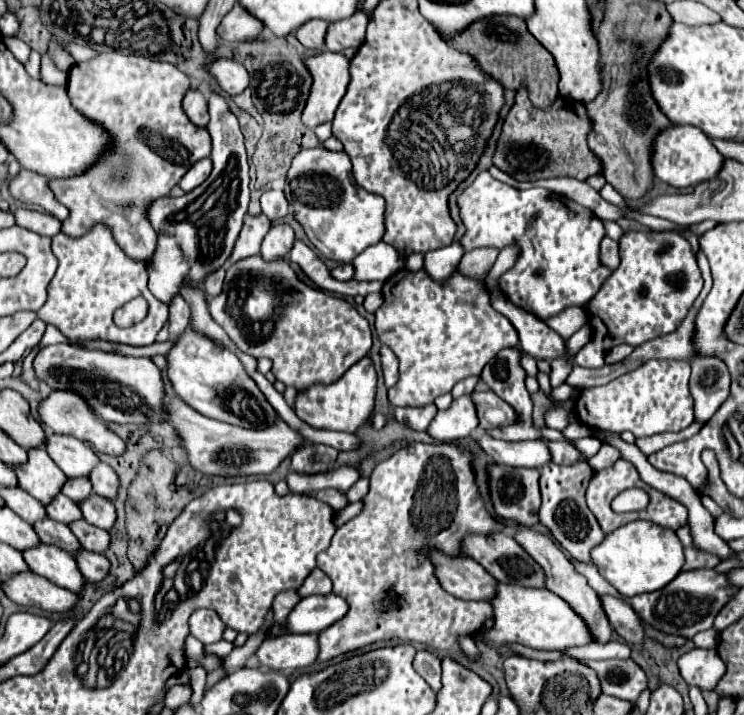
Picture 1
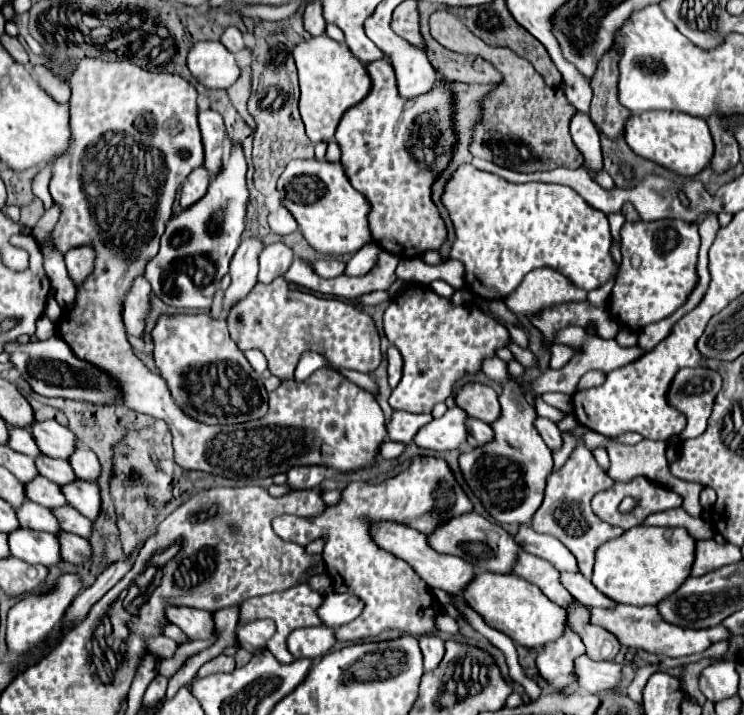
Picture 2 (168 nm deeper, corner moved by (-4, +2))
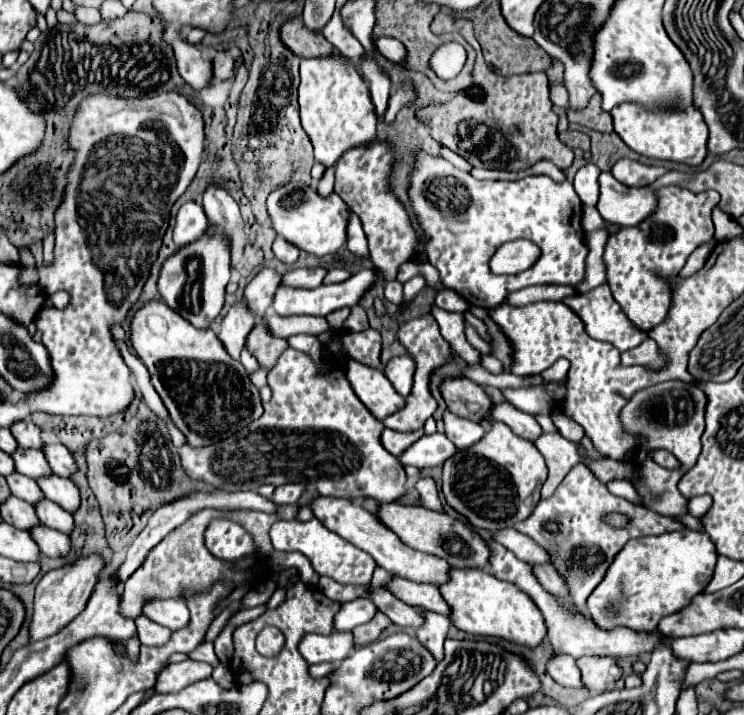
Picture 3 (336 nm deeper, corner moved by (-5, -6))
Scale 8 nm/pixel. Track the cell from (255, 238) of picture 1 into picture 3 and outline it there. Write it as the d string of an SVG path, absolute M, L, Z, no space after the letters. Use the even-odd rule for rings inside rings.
M239 299L239 303L231 305L229 313L223 317L217 337L223 341L223 345L231 353L231 357L239 359L239 353L245 347L245 337L251 331L251 325L255 325L255 319L257 319L255 313L251 313L251 309L247 307L247 303L243 299Z

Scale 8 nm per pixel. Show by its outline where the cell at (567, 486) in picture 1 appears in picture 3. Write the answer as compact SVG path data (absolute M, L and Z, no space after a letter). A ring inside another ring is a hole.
M575 465L575 469L567 473L557 491L549 499L541 499L531 517L515 525L515 529L529 535L551 553L553 567L563 575L567 587L571 589L571 605L575 609L583 609L587 597L599 585L613 557L625 547L627 541L645 535L663 535L669 531L679 531L685 529L685 525L675 517L659 515L655 511L633 505L627 499L609 493L609 489L593 475L593 471L587 465ZM611 511L629 515L629 527L617 529L603 523L601 517Z

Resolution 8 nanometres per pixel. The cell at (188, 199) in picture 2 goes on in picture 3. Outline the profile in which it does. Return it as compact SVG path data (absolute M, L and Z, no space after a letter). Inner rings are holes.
M187 201L185 205L181 205L175 221L175 231L173 231L177 249L195 241L195 237L199 237L199 233L203 233L207 225L209 221L203 211L203 205L199 205L197 201Z

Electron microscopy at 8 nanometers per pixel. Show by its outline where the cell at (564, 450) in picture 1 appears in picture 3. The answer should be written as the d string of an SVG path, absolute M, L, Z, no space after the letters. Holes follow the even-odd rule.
M501 403L501 405L493 405L493 411L487 415L487 419L483 421L483 425L491 425L495 421L503 421L507 423L515 435L525 437L529 441L537 441L543 435L541 425L537 423L537 419L529 413L523 413L519 409L515 409L509 403Z

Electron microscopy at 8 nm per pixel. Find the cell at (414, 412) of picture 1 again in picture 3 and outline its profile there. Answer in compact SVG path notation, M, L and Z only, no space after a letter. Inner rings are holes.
M385 429L381 435L381 443L383 447L393 453L395 457L399 457L411 443L415 443L419 437L423 437L425 431L393 431L393 429Z

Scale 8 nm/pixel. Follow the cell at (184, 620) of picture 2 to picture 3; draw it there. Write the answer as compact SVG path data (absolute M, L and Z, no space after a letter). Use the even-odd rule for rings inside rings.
M151 601L151 605L143 609L143 615L163 627L169 627L171 631L189 625L189 609L185 601Z

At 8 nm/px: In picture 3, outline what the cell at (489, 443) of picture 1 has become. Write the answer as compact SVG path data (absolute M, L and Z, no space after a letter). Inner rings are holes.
M445 411L445 433L455 443L457 449L469 449L485 435L485 427L473 421L467 421L463 417L455 417L451 411Z

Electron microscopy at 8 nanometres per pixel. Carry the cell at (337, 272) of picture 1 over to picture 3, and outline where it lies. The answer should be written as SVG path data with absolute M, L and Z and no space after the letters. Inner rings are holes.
M317 267L317 269L295 269L295 271L283 275L283 285L315 289L315 287L319 287L323 283L325 275L327 275L327 269L323 269L323 267Z

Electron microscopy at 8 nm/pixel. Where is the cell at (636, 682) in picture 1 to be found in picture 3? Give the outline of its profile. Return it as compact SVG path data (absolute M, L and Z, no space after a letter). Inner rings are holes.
M559 655L559 657L553 657L549 663L547 663L547 673L563 687L573 687L573 689L583 689L583 681L581 681L581 673L579 673L579 667L575 663L573 657L567 657L567 655Z

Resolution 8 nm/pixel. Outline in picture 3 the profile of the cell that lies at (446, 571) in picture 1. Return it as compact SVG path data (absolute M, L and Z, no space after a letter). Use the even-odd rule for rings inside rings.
M317 497L313 501L313 513L317 519L321 519L323 523L329 525L331 531L339 533L343 539L347 539L349 543L357 545L359 549L367 551L379 567L387 569L389 573L415 581L415 583L433 583L433 585L443 585L447 583L447 577L451 577L451 567L447 565L447 561L435 557L435 555L427 555L421 551L415 551L411 547L407 547L391 529L387 529L373 513L367 513L363 507L355 505L349 499L333 499L333 497Z

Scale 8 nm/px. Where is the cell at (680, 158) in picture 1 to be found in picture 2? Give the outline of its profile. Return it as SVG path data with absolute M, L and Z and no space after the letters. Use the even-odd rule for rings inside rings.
M646 111L630 115L624 125L624 141L636 155L656 161L686 177L698 175L714 155L714 141L706 121L678 111Z

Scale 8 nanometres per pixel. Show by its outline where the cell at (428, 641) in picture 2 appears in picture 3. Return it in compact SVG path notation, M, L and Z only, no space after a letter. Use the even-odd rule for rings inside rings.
M425 613L425 625L419 627L417 631L417 639L419 643L435 657L435 661L439 663L443 659L443 641L447 637L447 629L449 629L451 621L439 613Z

